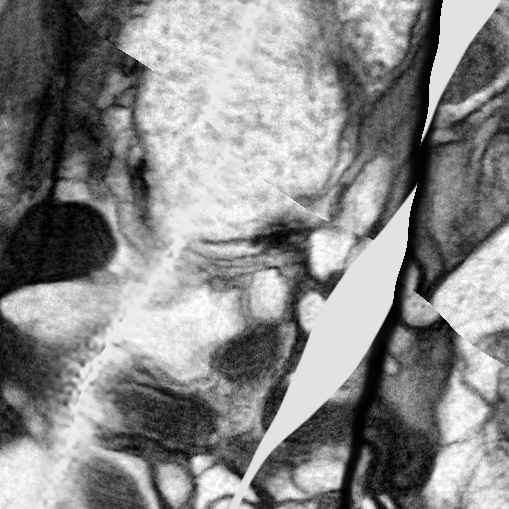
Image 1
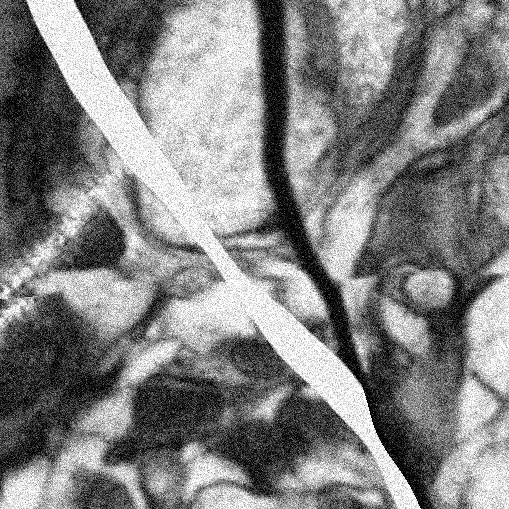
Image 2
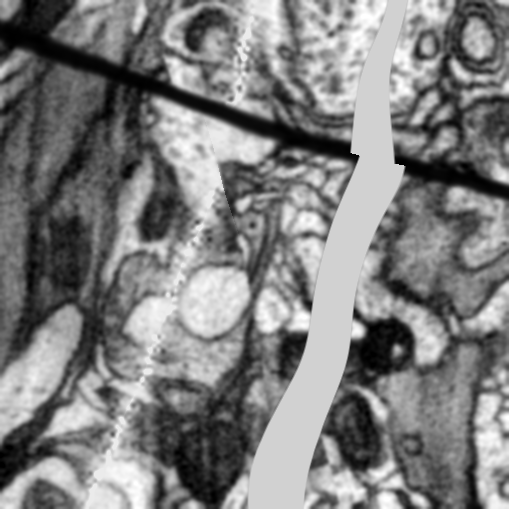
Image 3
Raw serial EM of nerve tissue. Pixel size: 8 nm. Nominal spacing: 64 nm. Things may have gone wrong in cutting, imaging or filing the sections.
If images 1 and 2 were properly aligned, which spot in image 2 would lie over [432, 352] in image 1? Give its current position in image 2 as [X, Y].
[444, 341]

